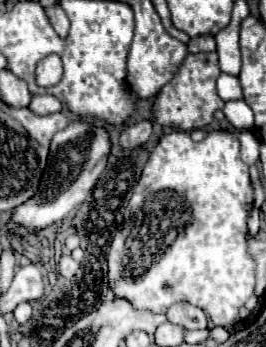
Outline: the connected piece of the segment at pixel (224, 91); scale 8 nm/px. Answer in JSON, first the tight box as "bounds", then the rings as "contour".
{"bounds":[217,74,243,102],"contour":[[[221,74],[217,80],[217,92],[219,96],[227,102],[227,100],[239,100],[243,98],[241,86],[239,86],[239,78],[237,76],[229,76],[229,74]]]}

